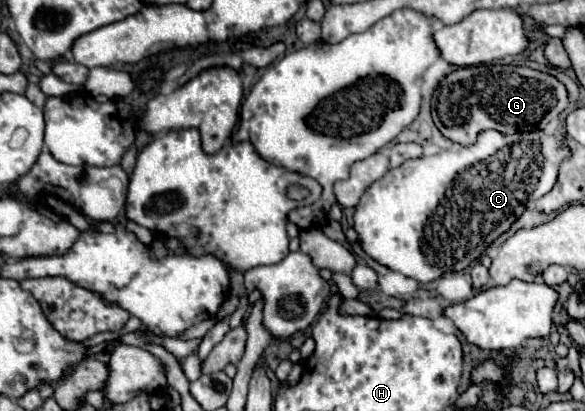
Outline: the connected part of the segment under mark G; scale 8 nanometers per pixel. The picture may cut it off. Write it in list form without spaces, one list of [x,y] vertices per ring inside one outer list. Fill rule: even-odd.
[[[478,65],[478,67],[462,67],[454,73],[446,75],[438,85],[432,97],[432,115],[434,123],[444,137],[460,145],[474,145],[476,137],[482,131],[494,129],[502,135],[514,135],[514,131],[538,131],[546,129],[552,119],[556,119],[568,107],[568,93],[562,81],[558,81],[550,73],[534,71],[530,67],[514,67],[514,65]]]

